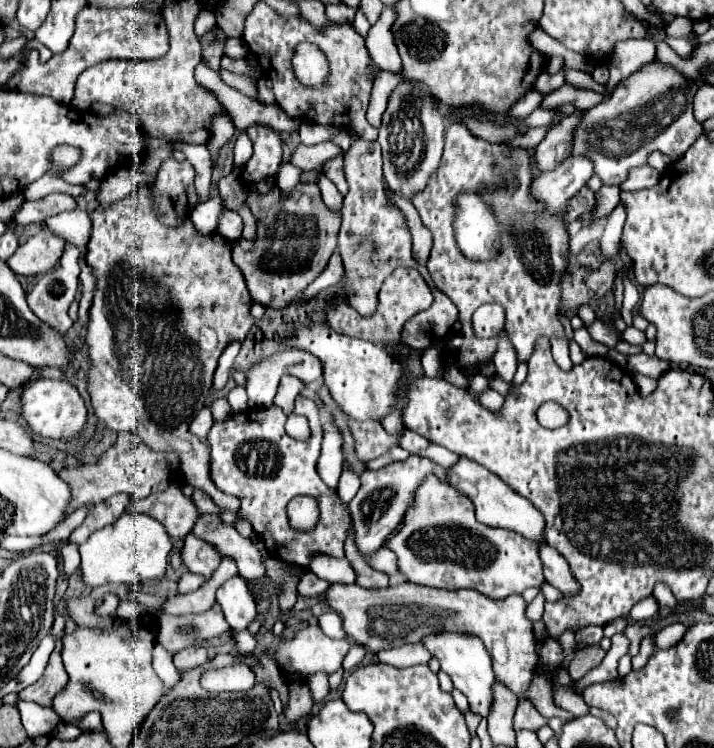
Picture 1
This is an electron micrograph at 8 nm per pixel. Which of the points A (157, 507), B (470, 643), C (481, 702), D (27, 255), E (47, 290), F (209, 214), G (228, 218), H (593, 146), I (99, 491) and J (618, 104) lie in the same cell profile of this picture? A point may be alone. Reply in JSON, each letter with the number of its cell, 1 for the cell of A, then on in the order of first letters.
{"A":1,"B":2,"C":2,"D":3,"E":4,"F":5,"G":6,"H":7,"I":8,"J":7}

